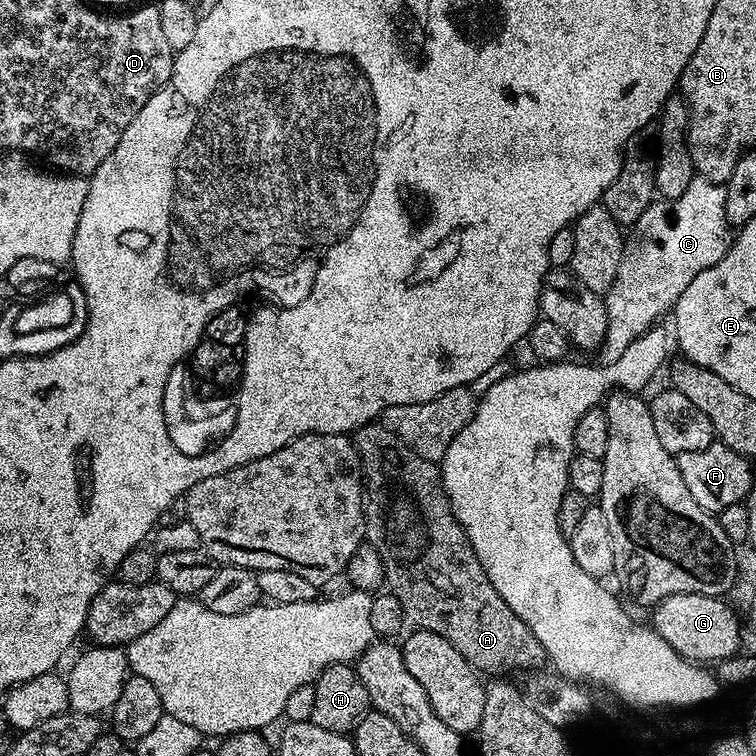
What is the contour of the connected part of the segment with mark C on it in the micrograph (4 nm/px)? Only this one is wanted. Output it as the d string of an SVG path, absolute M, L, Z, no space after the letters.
M696 176L690 186L686 186L686 194L682 194L673 200L654 202L638 218L634 225L636 237L629 239L626 244L626 251L618 278L614 278L614 286L604 296L606 306L606 338L598 349L598 360L601 364L613 364L622 358L622 350L634 342L648 328L653 327L664 315L671 313L675 309L680 295L702 270L717 264L728 252L730 243L730 225L726 218L726 187L723 184L710 182L704 176Z

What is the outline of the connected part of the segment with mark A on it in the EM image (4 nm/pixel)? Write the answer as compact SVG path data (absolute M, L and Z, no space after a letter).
M369 422L354 433L356 453L360 455L360 471L364 474L364 531L367 543L384 563L387 591L402 602L402 610L413 625L434 634L442 634L466 658L466 662L481 673L496 674L499 668L521 668L527 674L545 667L542 642L534 638L530 626L506 606L502 594L494 590L494 582L482 570L478 554L468 541L464 527L453 514L440 481L440 469L433 461L422 458L414 449L401 444L393 432L380 422Z

